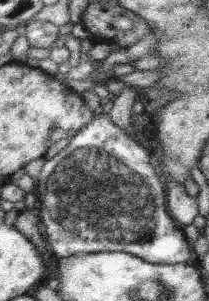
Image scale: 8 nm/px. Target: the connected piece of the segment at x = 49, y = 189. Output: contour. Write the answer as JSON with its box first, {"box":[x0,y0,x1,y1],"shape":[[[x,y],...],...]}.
{"box":[34,114,192,264],"shape":[[[108,114],[94,115],[54,158],[42,167],[34,183],[37,196],[36,213],[44,224],[46,240],[56,257],[100,251],[127,252],[145,261],[160,264],[186,263],[192,255],[183,229],[176,227],[167,209],[165,180],[158,173],[153,157],[137,142],[118,128]]]}

